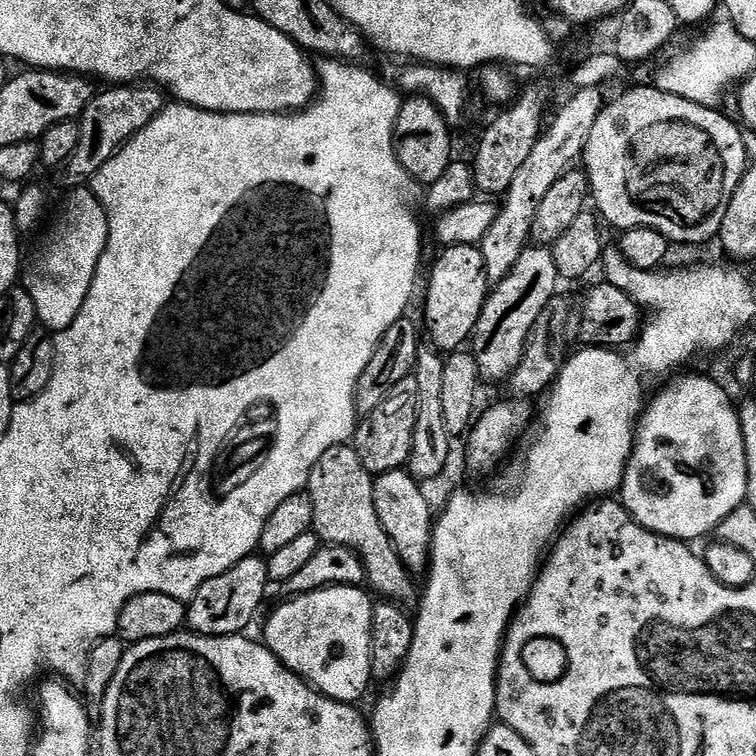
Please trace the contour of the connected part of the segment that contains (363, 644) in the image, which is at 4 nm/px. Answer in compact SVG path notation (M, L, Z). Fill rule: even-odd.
M358 587L323 588L288 599L292 600L278 605L269 614L264 624L263 643L291 672L310 681L317 692L343 704L360 702L374 681L373 597Z

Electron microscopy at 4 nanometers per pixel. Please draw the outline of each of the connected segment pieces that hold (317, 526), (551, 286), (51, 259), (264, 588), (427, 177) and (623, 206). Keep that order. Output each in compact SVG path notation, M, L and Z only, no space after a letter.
M339 444L336 448L326 450L326 454L318 458L306 489L314 506L312 531L324 544L337 544L358 554L364 563L367 587L377 597L412 606L418 600L418 584L416 588L412 581L415 580L413 573L409 572L402 562L386 530L382 530L378 506L374 502L373 481L373 473L368 472L366 466L362 466L362 458L358 458L355 447Z
M529 246L520 255L512 273L501 283L504 285L491 291L476 327L477 333L488 332L480 352L475 353L480 375L485 381L507 381L511 377L524 357L524 347L530 330L534 330L534 322L538 322L538 314L542 314L542 310L546 310L548 303L557 295L556 284L560 283L551 251L544 246Z
M83 187L69 191L67 195L52 229L37 246L32 261L29 264L27 261L22 276L23 288L30 298L34 298L37 321L52 334L66 330L74 318L78 318L78 310L82 310L82 302L86 302L86 294L90 294L98 262L108 241L106 210L95 194Z
M253 554L238 562L230 570L202 582L202 586L187 601L187 627L197 636L239 636L247 633L252 619L264 604L264 595L270 589L268 562L263 555Z
M408 96L401 103L396 123L396 157L417 185L433 184L446 174L446 166L450 166L454 159L451 131L444 112L425 96Z
M655 86L632 88L629 92L622 93L617 100L609 99L594 122L594 130L590 130L590 138L586 142L582 157L583 167L588 174L590 196L594 201L595 211L602 217L603 223L605 225L613 224L616 230L626 228L658 230L658 234L665 236L673 245L704 244L711 236L713 239L719 233L722 218L726 218L726 206L730 206L730 198L734 194L734 190L738 190L738 182L744 177L744 169L750 163L750 153L745 144L745 133L742 131L741 125L735 119L733 119L734 121L727 120L720 112L722 111L716 108L706 108L704 105L687 101L686 98L663 93Z

